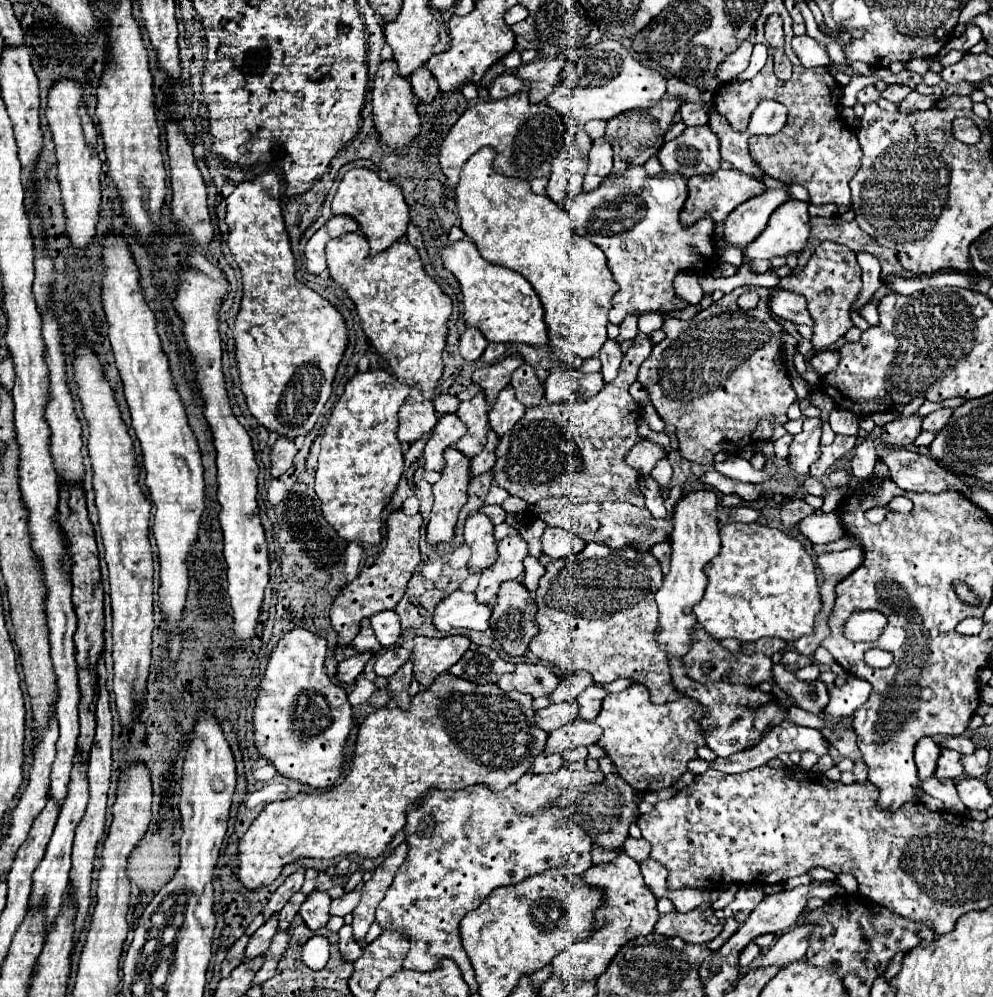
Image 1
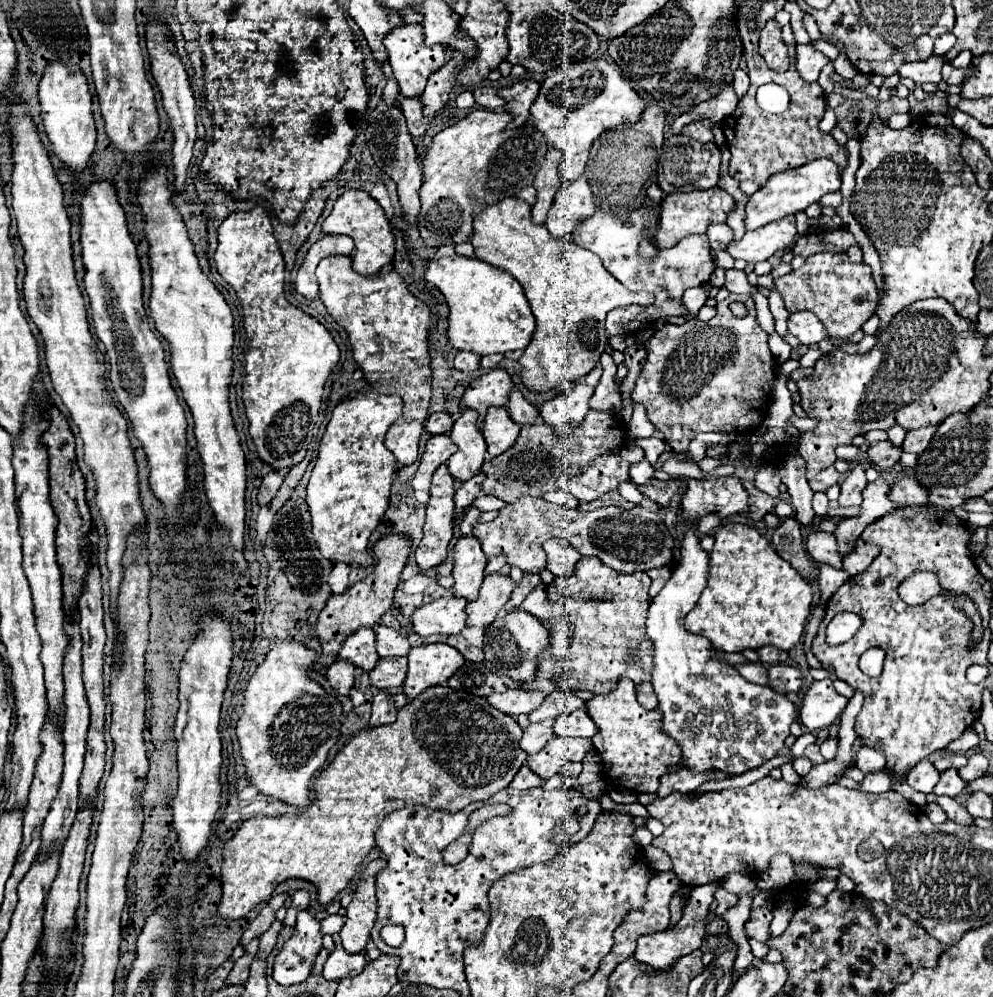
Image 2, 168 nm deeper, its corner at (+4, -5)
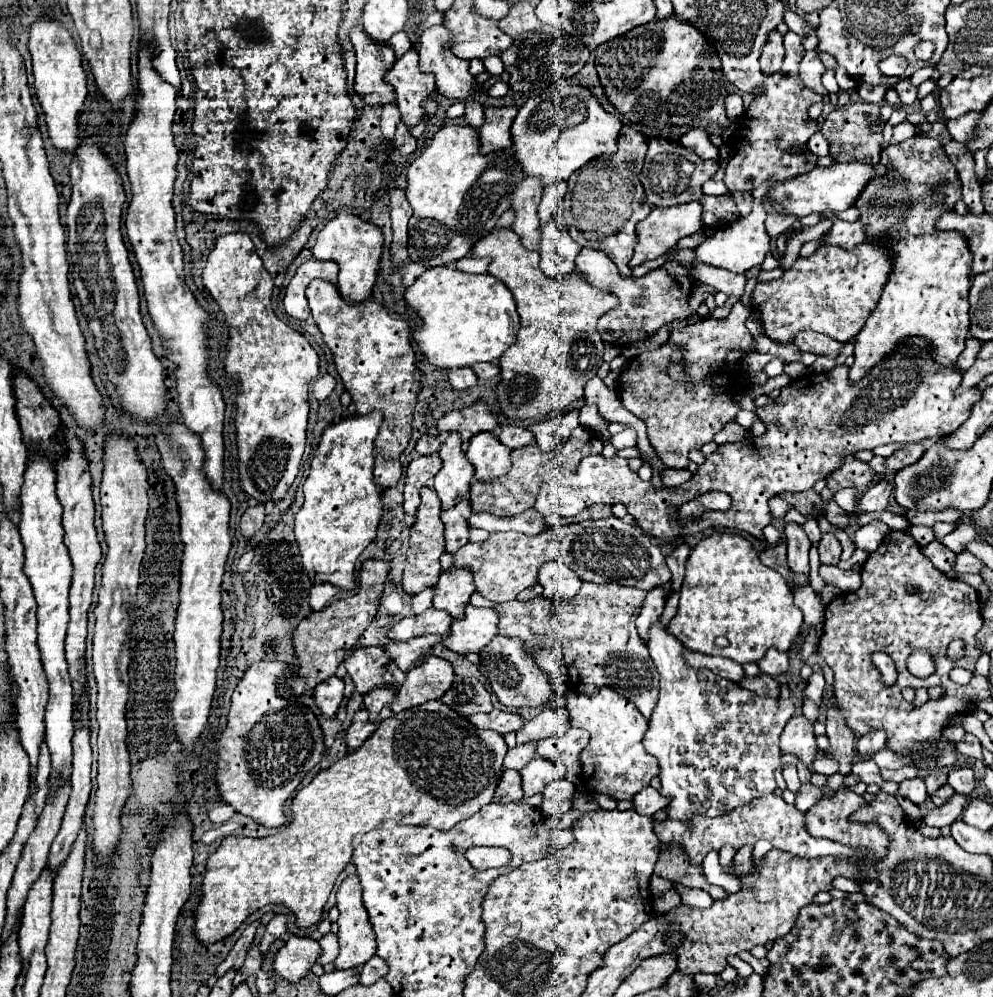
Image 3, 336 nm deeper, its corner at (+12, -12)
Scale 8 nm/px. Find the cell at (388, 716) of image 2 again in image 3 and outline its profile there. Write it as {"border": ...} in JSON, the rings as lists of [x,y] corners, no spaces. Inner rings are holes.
{"border":[[[359,710],[359,712],[355,714],[355,718],[353,718],[353,724],[351,724],[349,730],[347,730],[347,736],[345,736],[347,746],[349,746],[351,750],[359,748],[375,730],[377,730],[377,724],[369,720],[367,710]]]}

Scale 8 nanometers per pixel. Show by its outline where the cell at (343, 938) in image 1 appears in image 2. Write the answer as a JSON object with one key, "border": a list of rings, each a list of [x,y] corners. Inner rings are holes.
{"border":[[[337,945],[335,951],[329,955],[329,959],[325,961],[323,977],[327,981],[341,981],[345,977],[359,975],[365,965],[367,965],[367,961],[361,953],[359,955],[347,955],[347,951],[343,951],[343,947]]]}

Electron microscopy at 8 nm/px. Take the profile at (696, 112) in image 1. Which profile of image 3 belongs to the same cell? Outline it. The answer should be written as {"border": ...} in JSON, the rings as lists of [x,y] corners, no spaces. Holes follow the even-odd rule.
{"border":[[[693,128],[681,136],[681,144],[689,150],[693,150],[703,160],[715,160],[719,156],[719,150],[711,144],[709,132],[703,128]]]}

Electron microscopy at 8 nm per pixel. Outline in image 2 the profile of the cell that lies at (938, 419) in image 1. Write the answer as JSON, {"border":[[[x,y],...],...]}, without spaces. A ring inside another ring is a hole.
{"border":[[[931,425],[931,427],[921,427],[921,429],[915,429],[915,431],[909,431],[905,441],[903,441],[903,451],[909,451],[909,453],[915,453],[919,455],[921,451],[927,449],[931,437],[935,435],[937,431],[937,425]]]}

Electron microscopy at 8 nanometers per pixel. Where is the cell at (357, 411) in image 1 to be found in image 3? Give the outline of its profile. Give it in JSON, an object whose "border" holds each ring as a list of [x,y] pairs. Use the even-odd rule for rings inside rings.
{"border":[[[375,410],[331,424],[321,434],[309,476],[303,484],[305,502],[295,516],[301,562],[315,584],[329,582],[341,590],[351,590],[355,586],[355,560],[375,538],[383,502],[373,478],[373,440],[381,424],[383,414]]]}

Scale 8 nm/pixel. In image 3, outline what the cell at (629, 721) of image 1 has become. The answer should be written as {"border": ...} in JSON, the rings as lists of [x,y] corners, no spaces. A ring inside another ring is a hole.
{"border":[[[601,688],[595,696],[571,692],[567,694],[567,712],[571,726],[591,734],[589,746],[579,754],[587,792],[605,794],[613,800],[631,800],[659,774],[655,756],[643,750],[643,734],[647,732],[649,722],[631,702],[627,702],[627,698],[611,688]]]}

